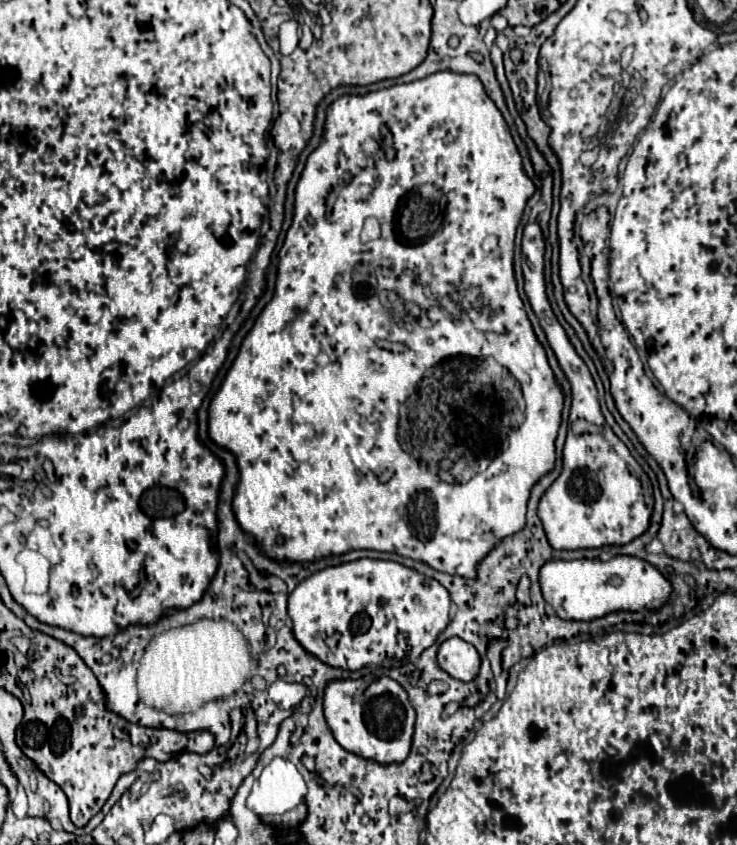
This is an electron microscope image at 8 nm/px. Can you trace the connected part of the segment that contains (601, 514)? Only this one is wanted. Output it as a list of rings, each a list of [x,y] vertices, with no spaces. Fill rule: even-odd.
[[[531,222],[523,230],[521,268],[523,278],[533,282],[525,282],[523,288],[535,316],[539,318],[547,342],[553,348],[557,362],[571,384],[571,414],[569,414],[569,432],[563,448],[563,470],[559,478],[541,496],[537,514],[543,522],[549,544],[557,550],[601,548],[603,544],[627,544],[633,538],[641,536],[649,526],[649,518],[653,512],[651,500],[645,500],[645,488],[649,488],[649,480],[643,474],[641,466],[631,456],[629,448],[615,436],[615,432],[605,422],[599,408],[595,382],[549,306],[545,294],[543,256],[545,256],[545,240],[541,228],[539,224]],[[525,256],[529,258],[529,262],[533,262],[533,266],[525,266]],[[585,472],[593,472],[593,476],[587,478]]]

